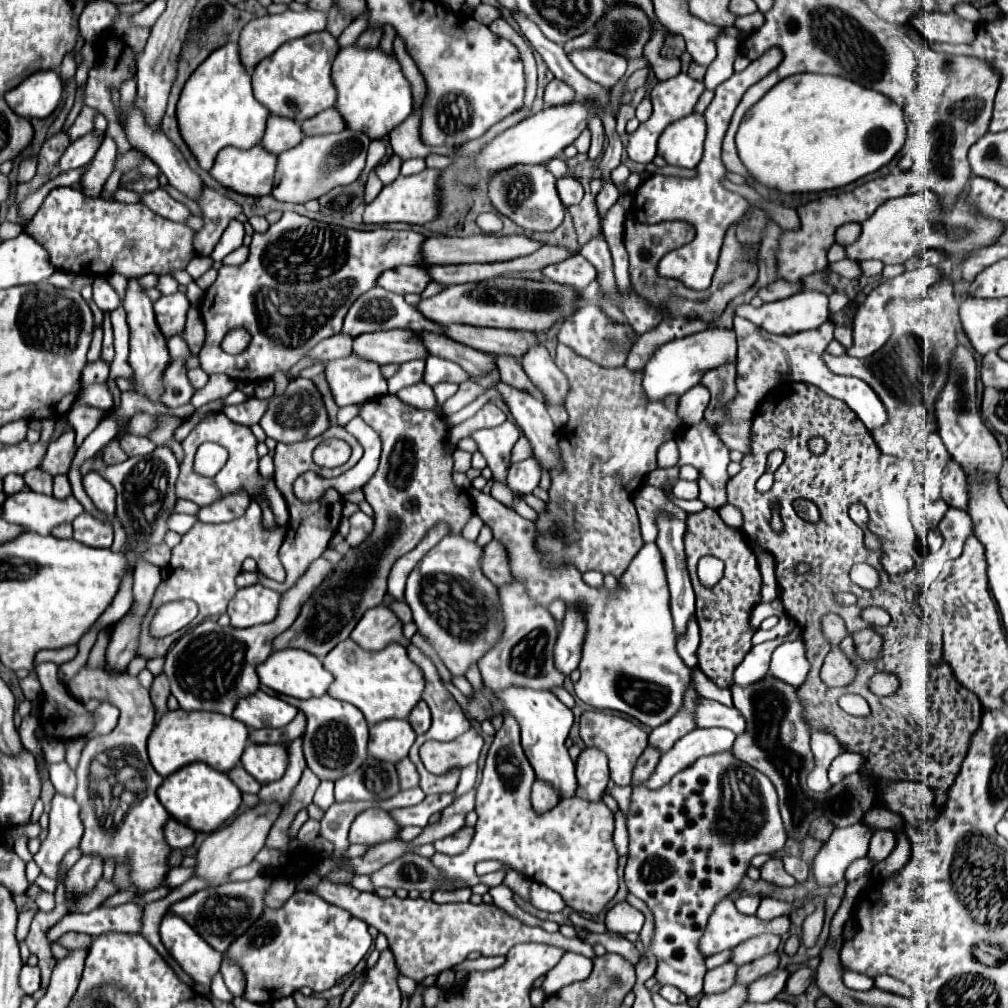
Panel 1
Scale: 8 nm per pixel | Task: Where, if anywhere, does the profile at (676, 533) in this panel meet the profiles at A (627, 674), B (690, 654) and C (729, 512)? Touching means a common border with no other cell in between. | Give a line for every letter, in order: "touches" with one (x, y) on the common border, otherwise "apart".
A: touches (668, 587)
B: touches (686, 624)
C: apart

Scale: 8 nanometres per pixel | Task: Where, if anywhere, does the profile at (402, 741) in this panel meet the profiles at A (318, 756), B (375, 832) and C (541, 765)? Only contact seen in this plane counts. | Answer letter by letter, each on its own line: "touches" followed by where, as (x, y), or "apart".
A: touches (368, 741)
B: apart
C: apart

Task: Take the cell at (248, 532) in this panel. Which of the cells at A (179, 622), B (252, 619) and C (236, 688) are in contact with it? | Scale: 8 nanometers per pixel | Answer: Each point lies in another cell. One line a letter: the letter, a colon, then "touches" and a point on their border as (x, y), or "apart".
A: touches (185, 599)
B: touches (230, 600)
C: touches (203, 621)

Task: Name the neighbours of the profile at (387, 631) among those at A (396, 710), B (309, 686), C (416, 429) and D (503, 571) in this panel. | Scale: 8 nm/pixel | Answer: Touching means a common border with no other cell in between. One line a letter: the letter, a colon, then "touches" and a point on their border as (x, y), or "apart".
A: touches (376, 650)
B: apart
C: touches (361, 617)
D: apart

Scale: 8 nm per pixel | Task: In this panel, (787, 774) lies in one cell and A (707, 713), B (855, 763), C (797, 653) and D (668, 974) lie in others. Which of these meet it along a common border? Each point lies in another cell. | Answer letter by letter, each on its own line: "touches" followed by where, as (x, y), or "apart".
A: touches (729, 705)
B: touches (851, 772)
C: touches (782, 680)
D: touches (772, 785)

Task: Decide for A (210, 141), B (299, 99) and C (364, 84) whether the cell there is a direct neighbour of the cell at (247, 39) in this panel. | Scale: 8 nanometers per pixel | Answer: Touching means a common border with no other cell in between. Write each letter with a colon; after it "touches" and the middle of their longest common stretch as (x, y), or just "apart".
A: touches (241, 60)
B: touches (285, 43)
C: apart

